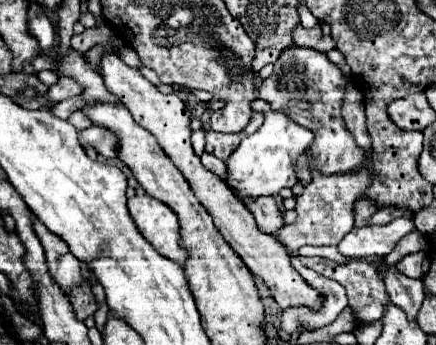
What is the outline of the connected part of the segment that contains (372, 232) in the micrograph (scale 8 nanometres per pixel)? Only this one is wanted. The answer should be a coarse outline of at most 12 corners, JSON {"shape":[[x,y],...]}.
{"shape":[[398,217],[352,229],[338,245],[344,257],[386,257],[414,229]]}

